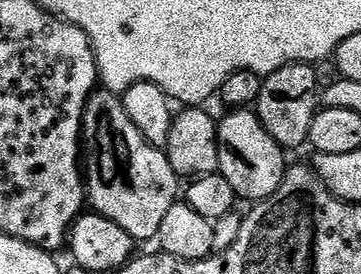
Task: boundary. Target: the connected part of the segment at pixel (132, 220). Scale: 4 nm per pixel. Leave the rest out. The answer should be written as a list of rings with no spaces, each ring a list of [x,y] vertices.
[[[106,89],[96,90],[87,102],[83,114],[82,142],[85,144],[85,199],[90,210],[94,214],[104,215],[109,221],[117,221],[117,225],[121,225],[121,229],[125,229],[125,233],[137,241],[154,240],[165,213],[181,195],[181,179],[176,175],[173,165],[169,165],[166,150],[154,147],[145,141],[145,137],[141,137],[141,129],[137,129],[137,125],[129,121],[129,113],[125,113],[122,98]]]

